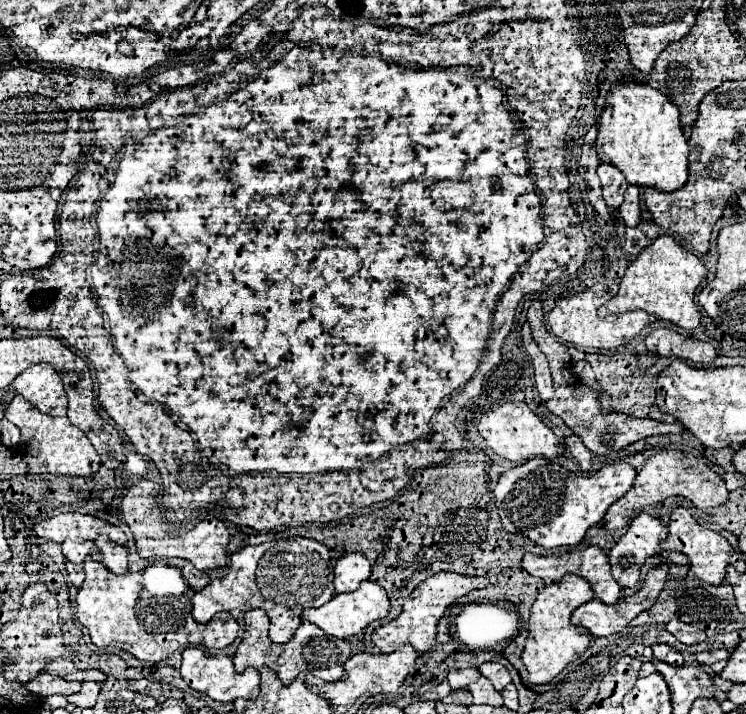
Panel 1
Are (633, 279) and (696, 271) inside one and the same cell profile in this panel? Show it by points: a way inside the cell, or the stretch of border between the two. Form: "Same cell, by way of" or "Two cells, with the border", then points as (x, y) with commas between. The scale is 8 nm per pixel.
Same cell, by way of (646, 277), (689, 267)

